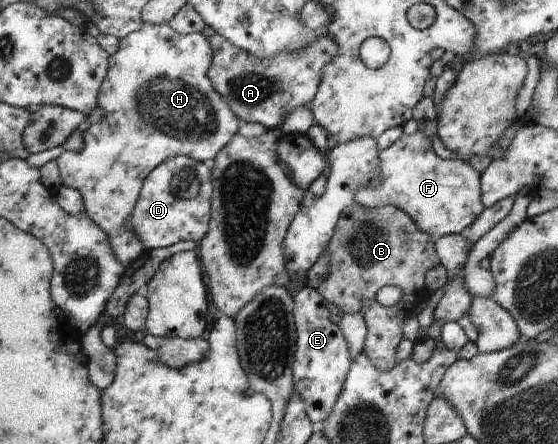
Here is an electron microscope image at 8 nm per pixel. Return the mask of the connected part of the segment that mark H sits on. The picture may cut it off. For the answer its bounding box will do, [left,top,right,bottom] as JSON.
[57,21,265,268]

